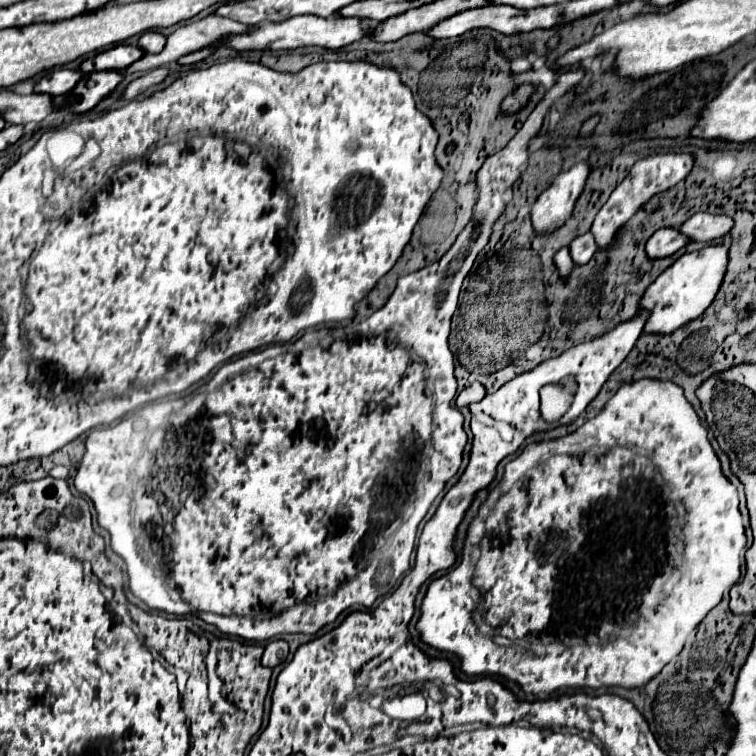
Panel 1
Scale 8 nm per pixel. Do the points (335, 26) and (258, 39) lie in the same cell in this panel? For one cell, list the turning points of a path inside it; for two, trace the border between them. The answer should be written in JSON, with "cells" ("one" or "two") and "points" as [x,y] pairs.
{"cells":"one","points":[[261,38]]}

